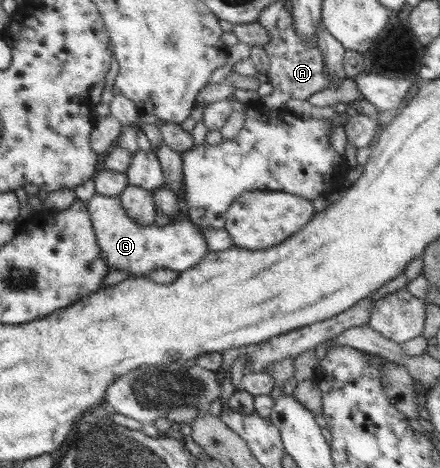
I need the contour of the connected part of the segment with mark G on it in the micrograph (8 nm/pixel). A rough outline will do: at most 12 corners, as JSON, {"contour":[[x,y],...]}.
{"contour":[[119,196],[87,201],[106,264],[184,272],[208,253],[184,220],[136,223]]}

